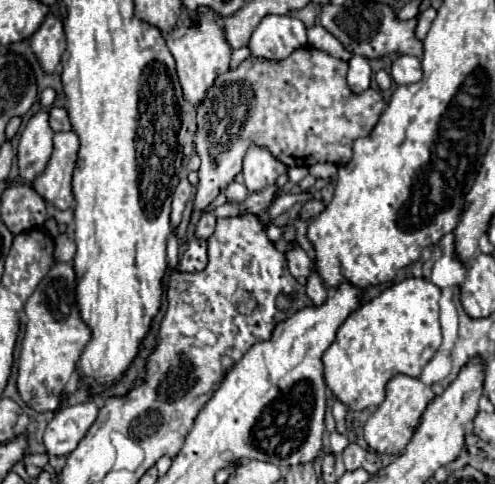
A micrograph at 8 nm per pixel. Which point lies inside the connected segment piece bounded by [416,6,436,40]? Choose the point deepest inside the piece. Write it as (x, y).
(428, 15)

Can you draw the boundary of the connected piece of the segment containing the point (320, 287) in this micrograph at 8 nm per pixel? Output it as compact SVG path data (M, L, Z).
M316 268L312 270L312 274L310 274L310 278L308 278L306 294L308 294L308 298L310 298L310 304L314 304L314 306L320 306L320 304L328 298L328 294L330 294L330 288L326 288L326 284L324 284L324 280L320 278L320 274L318 274Z

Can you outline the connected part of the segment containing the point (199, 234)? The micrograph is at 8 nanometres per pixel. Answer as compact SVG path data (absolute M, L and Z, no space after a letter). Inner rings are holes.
M204 212L196 224L196 230L194 230L194 238L200 238L200 240L208 240L212 236L216 228L216 218L212 212Z

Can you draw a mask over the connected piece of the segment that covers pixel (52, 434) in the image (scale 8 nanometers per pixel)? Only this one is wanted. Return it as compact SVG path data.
M86 400L58 410L44 432L44 444L48 454L68 456L84 438L96 416L98 406L94 400Z

